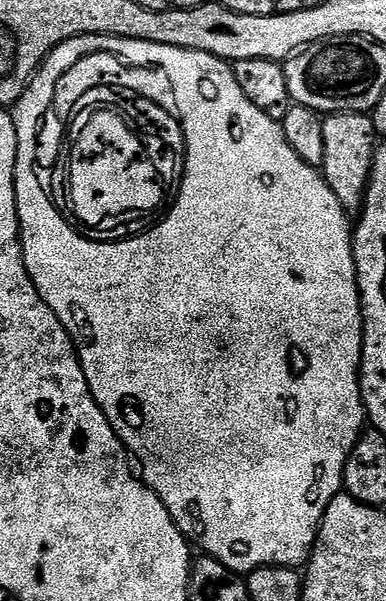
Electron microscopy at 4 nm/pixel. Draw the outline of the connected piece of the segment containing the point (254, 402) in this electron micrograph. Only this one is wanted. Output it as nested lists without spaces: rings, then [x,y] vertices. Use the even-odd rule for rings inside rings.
[[[112,37],[112,38],[111,38],[111,39],[110,39],[110,44],[112,44],[112,46],[106,46],[106,50],[105,50],[105,51],[99,51],[99,52],[94,52],[94,53],[90,53],[90,55],[88,55],[88,56],[86,56],[86,57],[84,57],[84,58],[83,58],[83,59],[82,59],[82,60],[80,60],[80,61],[79,61],[79,62],[78,62],[78,64],[74,64],[74,66],[73,66],[73,68],[70,68],[70,71],[69,71],[69,72],[66,72],[66,73],[61,73],[61,74],[60,74],[60,76],[59,76],[59,77],[58,77],[58,78],[54,78],[54,80],[53,80],[53,82],[52,82],[52,83],[53,83],[53,84],[55,84],[55,86],[56,86],[56,87],[57,87],[57,91],[56,91],[56,92],[54,92],[54,93],[53,93],[53,103],[52,103],[52,105],[51,105],[51,108],[52,108],[52,114],[51,114],[51,116],[50,116],[50,118],[51,118],[51,119],[58,119],[58,123],[61,123],[61,124],[62,124],[62,146],[63,146],[63,150],[62,150],[62,151],[61,151],[61,153],[60,153],[60,160],[59,160],[59,162],[57,162],[57,163],[55,163],[55,166],[54,166],[54,170],[56,170],[56,175],[54,175],[54,176],[53,176],[53,178],[52,178],[52,198],[53,198],[53,200],[54,200],[54,201],[56,201],[56,206],[57,206],[57,208],[58,208],[58,209],[60,209],[60,214],[61,214],[61,215],[60,215],[60,214],[59,214],[59,212],[58,212],[58,211],[56,211],[56,206],[55,206],[55,204],[54,204],[54,203],[52,203],[52,198],[51,198],[51,196],[50,196],[50,195],[48,195],[48,194],[47,194],[47,192],[46,192],[46,191],[44,191],[44,186],[43,186],[43,184],[42,184],[42,182],[43,182],[43,181],[42,181],[42,178],[41,178],[41,175],[40,175],[40,174],[39,174],[39,173],[37,173],[37,174],[35,174],[35,176],[34,176],[34,177],[33,177],[33,178],[16,178],[16,207],[17,207],[17,208],[18,208],[18,220],[19,220],[19,221],[20,221],[20,247],[21,247],[21,248],[22,248],[22,252],[23,252],[23,253],[24,253],[24,263],[25,263],[25,264],[26,264],[26,268],[27,268],[27,269],[28,269],[28,275],[29,275],[29,276],[30,276],[30,280],[31,280],[31,281],[32,281],[32,283],[33,283],[33,284],[34,284],[34,288],[38,288],[38,292],[39,292],[39,293],[40,293],[40,295],[41,295],[41,296],[42,296],[42,300],[43,300],[43,301],[44,301],[44,303],[45,303],[45,304],[46,304],[46,305],[47,305],[47,306],[48,306],[48,307],[49,307],[49,308],[50,308],[50,312],[54,312],[54,316],[58,316],[58,320],[59,320],[59,321],[60,321],[60,322],[61,322],[61,324],[63,324],[63,326],[64,326],[64,327],[65,327],[65,328],[66,328],[66,332],[67,332],[67,333],[68,333],[68,335],[70,335],[70,336],[71,336],[71,338],[72,338],[72,342],[73,342],[73,343],[74,343],[74,345],[75,345],[75,346],[76,346],[76,354],[77,354],[77,355],[78,355],[78,356],[79,356],[79,358],[80,358],[80,363],[81,363],[81,364],[82,364],[82,372],[86,372],[86,384],[90,384],[90,392],[91,392],[91,393],[92,393],[92,395],[93,395],[93,396],[94,396],[94,400],[95,400],[95,401],[96,401],[96,403],[97,403],[97,404],[98,404],[98,408],[102,408],[102,412],[103,412],[103,413],[104,413],[104,415],[105,415],[105,416],[106,416],[106,420],[110,420],[110,424],[111,424],[111,425],[112,425],[112,427],[113,427],[113,428],[114,428],[114,432],[115,432],[115,433],[116,433],[116,434],[117,434],[117,435],[118,435],[118,437],[120,437],[120,438],[121,438],[121,440],[123,440],[123,442],[124,442],[124,448],[125,448],[125,450],[127,450],[127,451],[128,451],[128,453],[129,453],[129,455],[131,455],[131,457],[132,457],[132,458],[133,458],[133,459],[135,459],[135,461],[136,461],[136,462],[137,462],[137,463],[138,463],[138,466],[139,466],[139,469],[140,469],[140,466],[141,466],[141,468],[142,468],[142,469],[144,469],[144,474],[143,474],[143,473],[142,473],[142,481],[143,481],[143,482],[145,482],[145,483],[146,483],[146,485],[147,485],[147,486],[148,486],[148,487],[149,487],[149,488],[151,488],[151,490],[153,490],[153,491],[154,491],[154,493],[156,493],[156,495],[158,495],[158,497],[159,497],[159,498],[160,498],[160,499],[161,499],[161,500],[162,500],[162,504],[166,504],[166,508],[167,508],[167,509],[168,509],[168,511],[169,511],[169,512],[170,512],[170,516],[171,516],[171,517],[172,517],[172,519],[173,519],[173,520],[174,520],[174,521],[176,521],[176,526],[177,526],[177,527],[178,527],[178,528],[179,528],[179,529],[180,529],[180,530],[181,530],[181,532],[182,532],[182,533],[183,533],[183,534],[184,534],[184,537],[185,537],[185,538],[187,538],[187,539],[188,539],[188,541],[189,541],[189,543],[191,543],[191,545],[192,545],[192,546],[193,546],[193,547],[196,547],[196,548],[199,548],[199,546],[201,546],[201,548],[202,548],[202,549],[204,549],[204,550],[201,550],[201,551],[203,551],[203,553],[204,553],[204,554],[205,554],[205,555],[207,555],[207,557],[209,557],[209,558],[217,558],[217,560],[218,560],[218,561],[220,561],[220,562],[221,562],[221,563],[222,563],[222,565],[223,565],[223,566],[225,566],[225,567],[226,567],[226,568],[230,568],[230,569],[231,569],[231,570],[234,570],[234,571],[236,571],[236,573],[237,573],[237,574],[239,574],[239,575],[241,575],[241,576],[247,576],[247,575],[249,575],[249,574],[251,574],[251,573],[252,573],[252,571],[253,571],[253,570],[257,570],[257,569],[258,569],[258,568],[262,568],[262,567],[263,567],[263,566],[290,566],[290,567],[293,567],[293,568],[300,568],[300,567],[303,567],[303,566],[304,566],[304,565],[305,565],[305,563],[307,563],[307,561],[308,561],[308,559],[309,559],[309,558],[311,558],[311,557],[312,557],[312,546],[313,546],[313,545],[314,545],[314,543],[315,543],[315,542],[316,542],[316,537],[317,537],[317,536],[318,536],[318,532],[319,532],[319,531],[320,531],[320,521],[321,521],[321,520],[322,520],[322,516],[323,516],[323,515],[324,515],[324,513],[325,513],[325,512],[326,512],[326,508],[327,508],[327,507],[328,507],[328,505],[329,505],[329,504],[330,504],[330,500],[334,500],[334,496],[335,496],[335,495],[336,495],[336,494],[339,494],[339,493],[341,493],[341,490],[342,490],[342,487],[343,487],[343,485],[344,485],[344,469],[345,469],[345,468],[346,468],[346,460],[347,460],[347,459],[348,459],[348,457],[349,457],[349,456],[350,456],[350,452],[351,452],[351,451],[352,451],[352,449],[353,449],[353,448],[354,448],[354,444],[355,444],[355,443],[356,443],[356,441],[358,441],[358,439],[360,439],[360,435],[361,435],[361,434],[363,434],[363,433],[364,433],[364,431],[365,431],[365,429],[366,429],[366,415],[365,415],[365,413],[364,413],[364,397],[363,397],[363,396],[362,396],[362,392],[361,392],[361,391],[360,391],[360,361],[361,361],[361,360],[362,360],[362,348],[363,348],[363,347],[364,347],[364,317],[363,317],[363,316],[362,316],[362,308],[361,308],[361,307],[360,307],[360,285],[359,285],[359,284],[358,284],[358,280],[357,280],[357,279],[356,279],[356,265],[355,265],[355,264],[354,264],[354,252],[353,252],[353,251],[352,251],[352,236],[353,236],[353,233],[354,233],[354,230],[353,230],[353,227],[352,227],[352,226],[351,226],[351,225],[350,225],[350,222],[349,222],[349,226],[348,226],[348,221],[350,221],[350,218],[349,218],[349,215],[348,215],[348,214],[347,214],[347,213],[346,213],[346,211],[345,211],[345,208],[344,208],[344,206],[343,206],[343,205],[342,205],[342,204],[341,204],[341,202],[340,202],[340,201],[339,201],[339,200],[338,200],[338,196],[334,196],[334,192],[330,192],[330,188],[329,188],[329,187],[328,187],[328,185],[327,185],[327,184],[326,184],[326,180],[325,180],[325,179],[324,179],[324,176],[323,176],[323,173],[321,173],[321,171],[320,171],[320,170],[319,170],[319,169],[317,169],[317,167],[315,167],[315,166],[311,166],[311,165],[310,165],[310,164],[306,164],[306,160],[302,160],[302,156],[298,156],[298,152],[294,152],[294,148],[290,148],[290,144],[289,144],[289,143],[288,143],[288,141],[287,141],[287,140],[286,140],[286,132],[285,132],[285,131],[284,131],[284,127],[283,127],[283,125],[281,125],[281,123],[278,123],[278,122],[275,122],[275,121],[274,121],[274,120],[270,120],[270,116],[266,116],[266,112],[262,112],[262,108],[254,108],[254,104],[250,104],[250,100],[246,100],[246,92],[242,92],[242,88],[241,88],[241,87],[240,87],[240,86],[239,86],[239,85],[238,85],[238,80],[237,80],[237,79],[236,79],[236,77],[235,77],[235,76],[234,76],[234,72],[233,72],[233,71],[232,71],[232,66],[231,66],[231,65],[229,65],[229,63],[227,63],[227,62],[225,62],[225,61],[224,61],[224,59],[223,59],[223,58],[219,58],[219,57],[218,57],[218,56],[214,56],[214,55],[213,55],[213,54],[207,54],[207,53],[206,53],[206,52],[198,52],[198,51],[197,51],[197,50],[187,50],[187,49],[186,49],[186,48],[174,48],[174,47],[173,47],[173,46],[167,46],[167,45],[166,45],[166,44],[150,44],[150,43],[149,43],[149,42],[147,42],[147,41],[146,41],[146,40],[130,40],[130,39],[129,39],[129,38],[113,38],[113,37]],[[120,149],[124,149],[124,150],[125,150],[125,152],[126,152],[126,153],[128,153],[128,154],[133,154],[133,156],[134,156],[134,157],[136,157],[136,158],[131,158],[131,156],[130,156],[130,155],[128,155],[128,154],[124,154],[124,155],[120,155],[120,154],[116,154],[116,150],[120,150]],[[155,222],[160,222],[160,223],[158,223],[158,224],[157,224],[157,226],[156,226],[156,227],[154,227],[154,228],[153,228],[153,230],[152,230],[152,231],[150,231],[150,232],[149,232],[149,234],[140,234],[140,233],[142,233],[142,232],[143,232],[143,230],[148,230],[148,229],[150,229],[150,228],[151,228],[151,226],[152,226],[152,225],[154,225],[154,224],[155,224]]]

